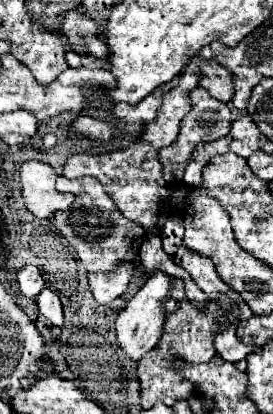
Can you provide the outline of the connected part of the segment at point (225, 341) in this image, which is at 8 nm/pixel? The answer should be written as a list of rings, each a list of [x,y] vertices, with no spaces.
[[[234,325],[220,329],[220,333],[214,335],[214,345],[216,345],[218,355],[222,355],[222,359],[226,359],[230,363],[238,363],[240,359],[246,359],[254,351],[254,347],[248,347],[238,341]]]

